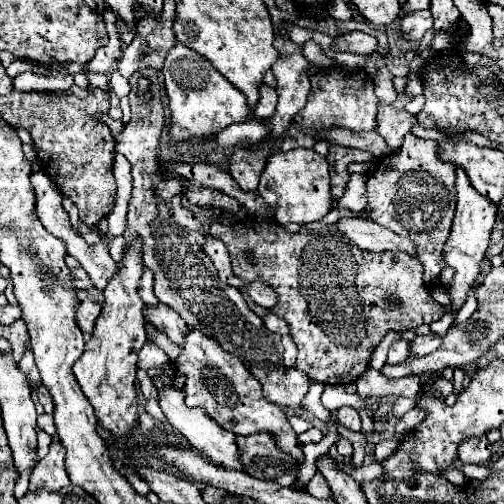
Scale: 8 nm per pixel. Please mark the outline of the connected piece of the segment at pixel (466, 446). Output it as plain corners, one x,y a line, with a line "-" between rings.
468,436
458,444
458,460
462,464
486,464
492,456
486,436

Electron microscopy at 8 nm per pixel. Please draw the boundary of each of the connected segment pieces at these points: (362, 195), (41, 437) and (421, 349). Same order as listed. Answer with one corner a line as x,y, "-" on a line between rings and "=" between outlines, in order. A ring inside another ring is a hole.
351,174
349,185
342,200
338,202
338,208
347,208
350,211
359,212
366,208
368,202
366,196
367,176
363,174
-
358,204
358,206
356,206
=
43,431
38,434
36,463
48,453
51,442
52,436
50,436
49,434
=
436,334
416,336
416,340
410,342
410,354
412,356
426,356
426,354
438,350
438,344
442,344
442,338

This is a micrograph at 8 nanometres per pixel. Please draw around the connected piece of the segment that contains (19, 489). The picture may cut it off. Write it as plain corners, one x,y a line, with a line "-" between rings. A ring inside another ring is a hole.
33,467
23,471
19,475
14,487
14,497
16,499
21,498
27,492
32,471

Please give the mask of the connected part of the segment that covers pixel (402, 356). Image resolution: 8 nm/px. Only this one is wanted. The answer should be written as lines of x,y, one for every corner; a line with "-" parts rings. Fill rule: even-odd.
396,340
390,350
388,350
388,364
396,364
408,358
408,342
406,340

